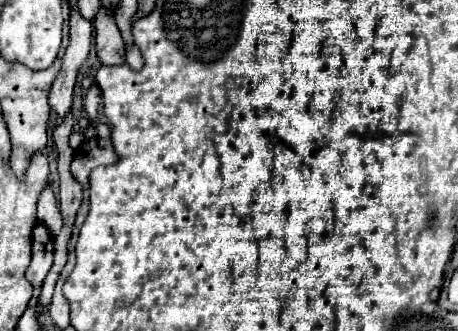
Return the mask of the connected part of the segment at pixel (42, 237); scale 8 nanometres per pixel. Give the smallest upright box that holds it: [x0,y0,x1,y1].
[27,224,53,296]

